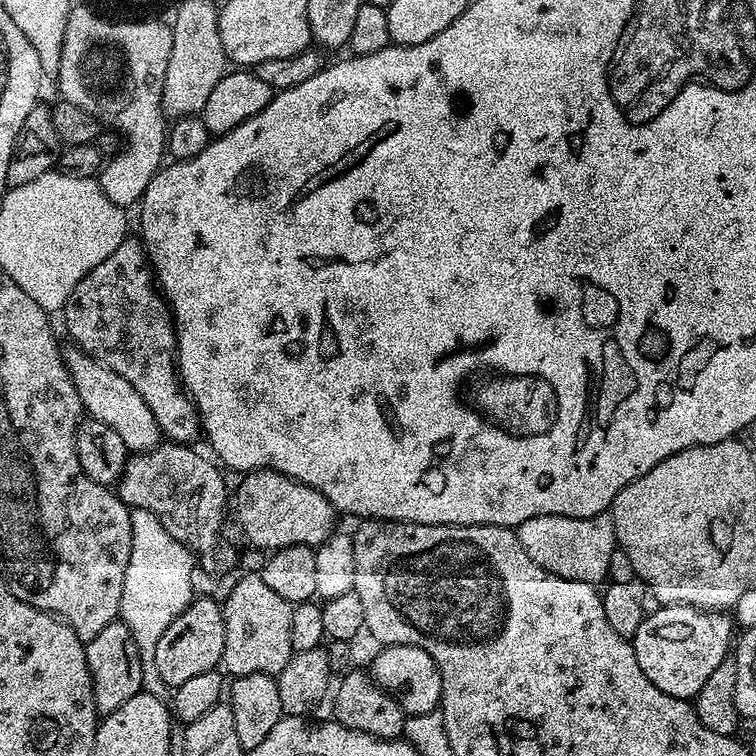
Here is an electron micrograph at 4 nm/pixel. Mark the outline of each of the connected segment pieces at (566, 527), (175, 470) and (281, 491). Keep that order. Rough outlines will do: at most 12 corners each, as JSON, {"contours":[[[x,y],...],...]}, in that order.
{"contours":[[[535,516],[522,550],[567,580],[596,584],[618,548],[612,521]],[[187,443],[129,455],[118,495],[153,512],[205,565],[230,484]],[[270,468],[234,488],[254,547],[319,546],[337,509]]]}

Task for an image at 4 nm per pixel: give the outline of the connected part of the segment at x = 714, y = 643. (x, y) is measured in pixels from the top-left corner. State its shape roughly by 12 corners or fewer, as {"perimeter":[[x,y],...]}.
{"perimeter":[[649,611],[631,639],[658,690],[695,698],[729,659],[733,617]]}

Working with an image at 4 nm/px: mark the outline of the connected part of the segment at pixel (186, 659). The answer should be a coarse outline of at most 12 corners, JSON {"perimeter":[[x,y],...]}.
{"perimeter":[[193,599],[158,638],[169,689],[223,661],[224,610]]}

